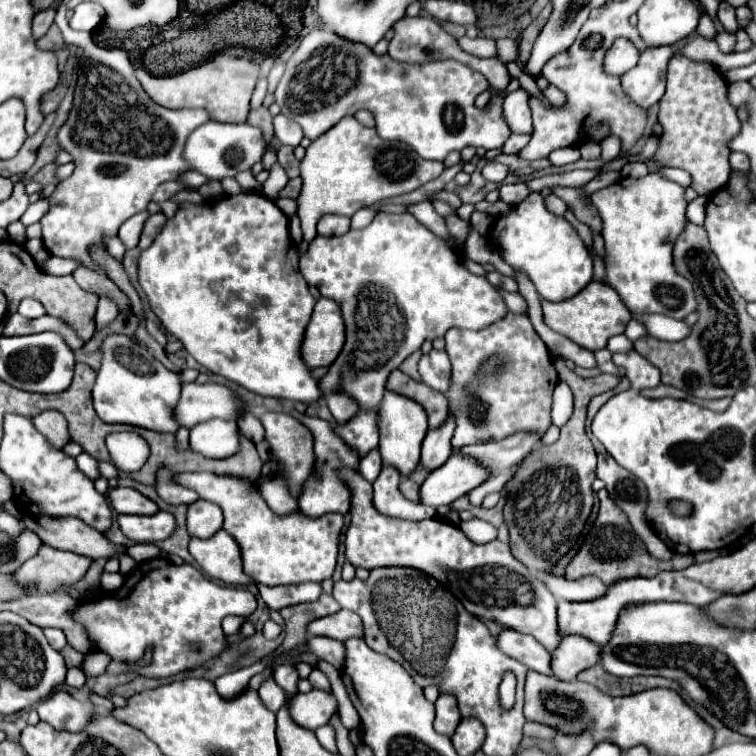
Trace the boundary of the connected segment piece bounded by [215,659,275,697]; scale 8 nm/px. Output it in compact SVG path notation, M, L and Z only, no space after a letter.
M274 659L269 663L255 663L251 667L243 667L243 669L237 669L237 671L231 671L231 673L225 673L221 675L219 679L215 679L215 687L217 691L223 695L223 697L237 697L249 683L249 679L257 673L261 673L263 669L269 667L275 667Z

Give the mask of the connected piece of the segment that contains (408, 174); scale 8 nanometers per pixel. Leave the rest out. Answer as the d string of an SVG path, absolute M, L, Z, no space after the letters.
M345 117L305 149L305 157L299 165L303 187L297 201L303 239L309 241L317 235L315 225L323 215L335 213L351 217L361 207L379 205L385 199L425 185L439 177L443 169L443 163L425 161L423 157L417 157L409 145L401 141L385 141L375 129L357 123L355 117Z

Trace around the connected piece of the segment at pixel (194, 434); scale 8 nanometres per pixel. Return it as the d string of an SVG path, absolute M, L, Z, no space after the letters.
M211 419L205 423L199 423L191 429L189 435L189 447L195 453L201 453L203 457L213 457L213 459L225 459L237 453L239 429L235 421L221 421L221 419Z

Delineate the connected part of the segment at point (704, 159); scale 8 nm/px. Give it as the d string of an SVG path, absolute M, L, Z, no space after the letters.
M675 55L667 69L667 91L659 101L659 125L663 133L653 159L663 167L685 169L693 183L691 187L707 197L723 187L729 179L731 149L727 143L741 131L737 109L727 99L727 81L709 61L693 61L685 55Z

